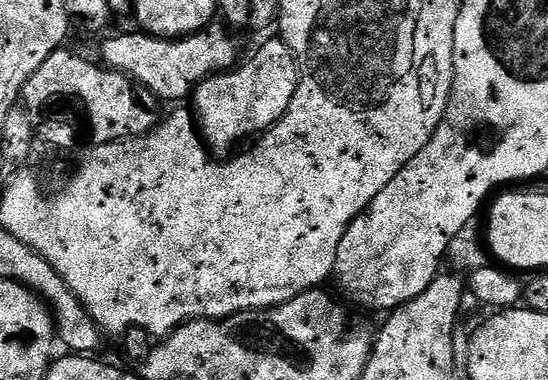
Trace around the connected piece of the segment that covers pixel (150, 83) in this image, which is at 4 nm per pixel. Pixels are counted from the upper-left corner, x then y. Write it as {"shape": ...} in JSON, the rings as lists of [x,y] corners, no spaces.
{"shape":[[[214,28],[177,39],[151,37],[145,31],[122,33],[103,43],[100,61],[105,68],[126,74],[131,81],[158,98],[159,102],[182,103],[202,81],[209,81],[212,75],[233,70],[239,64],[238,49],[233,39],[226,37],[224,30]]]}

